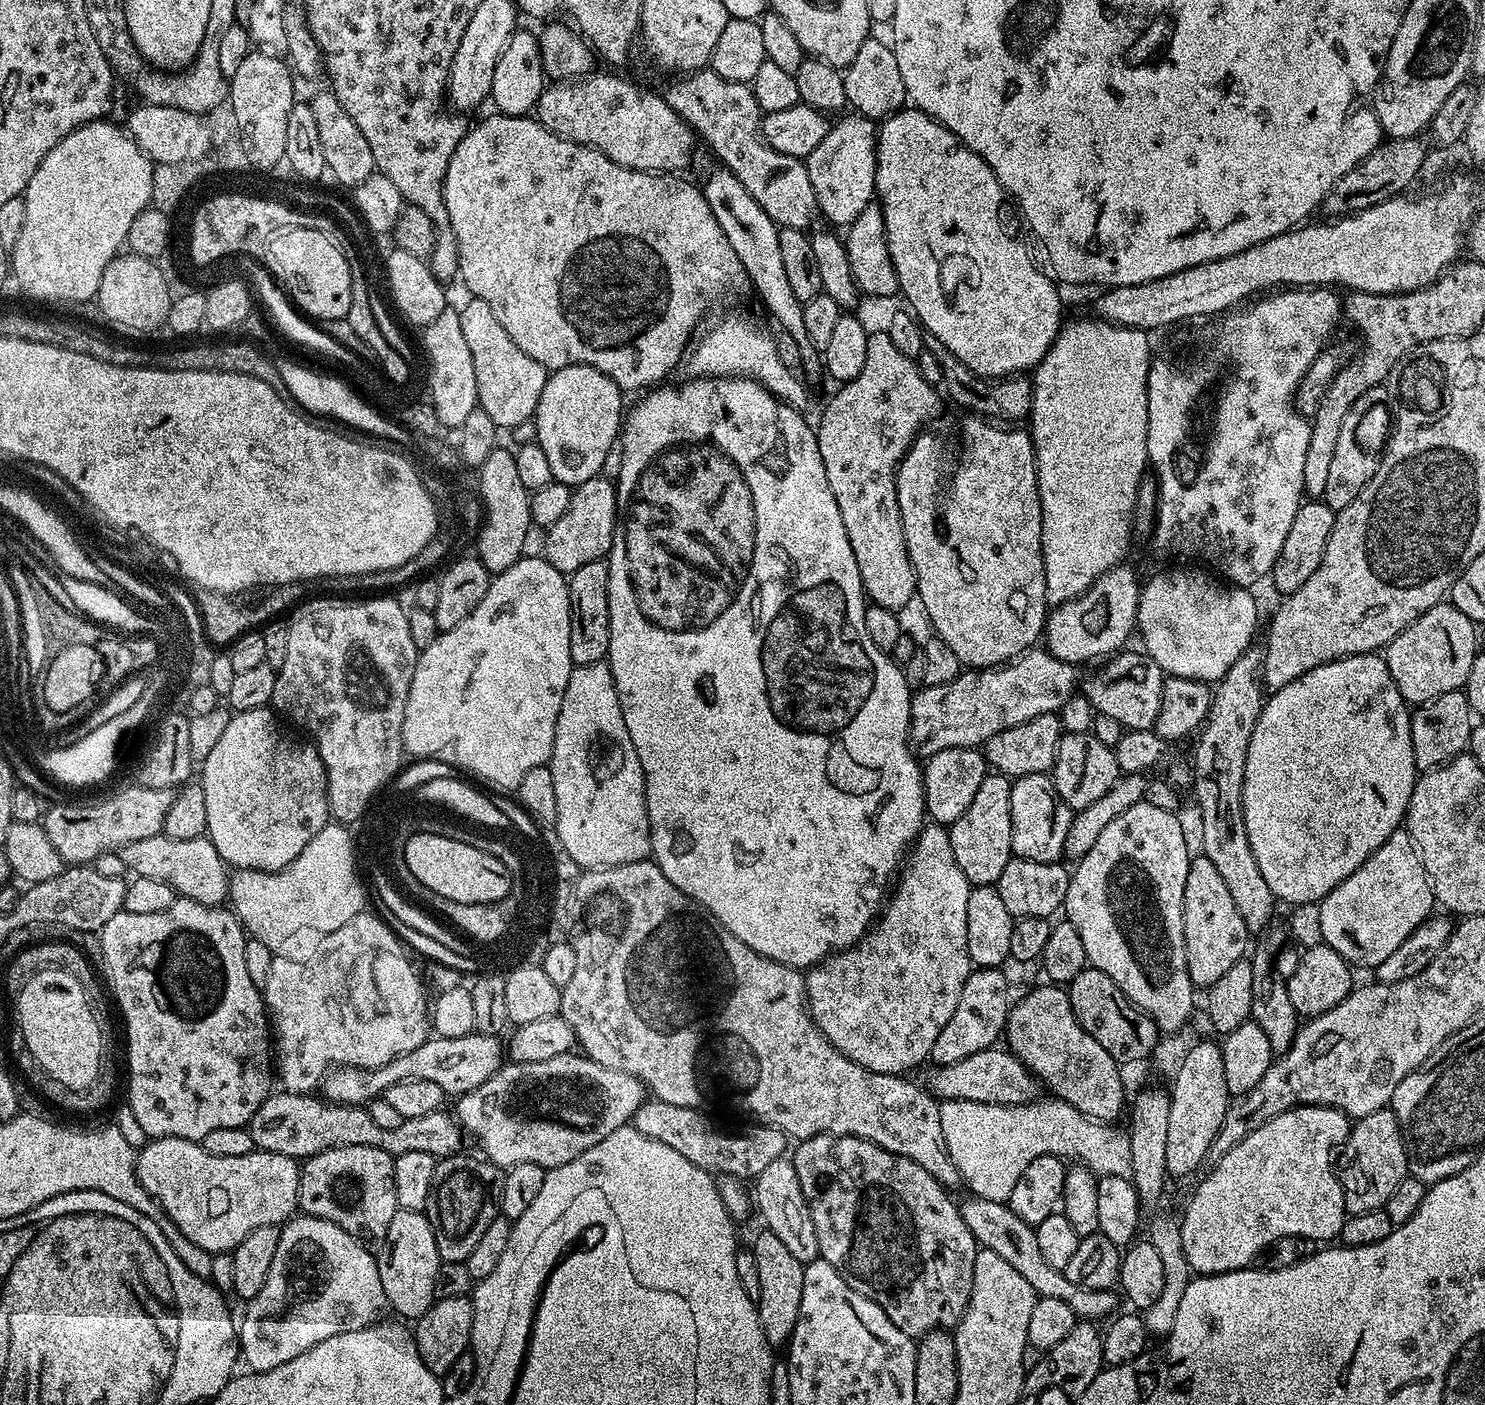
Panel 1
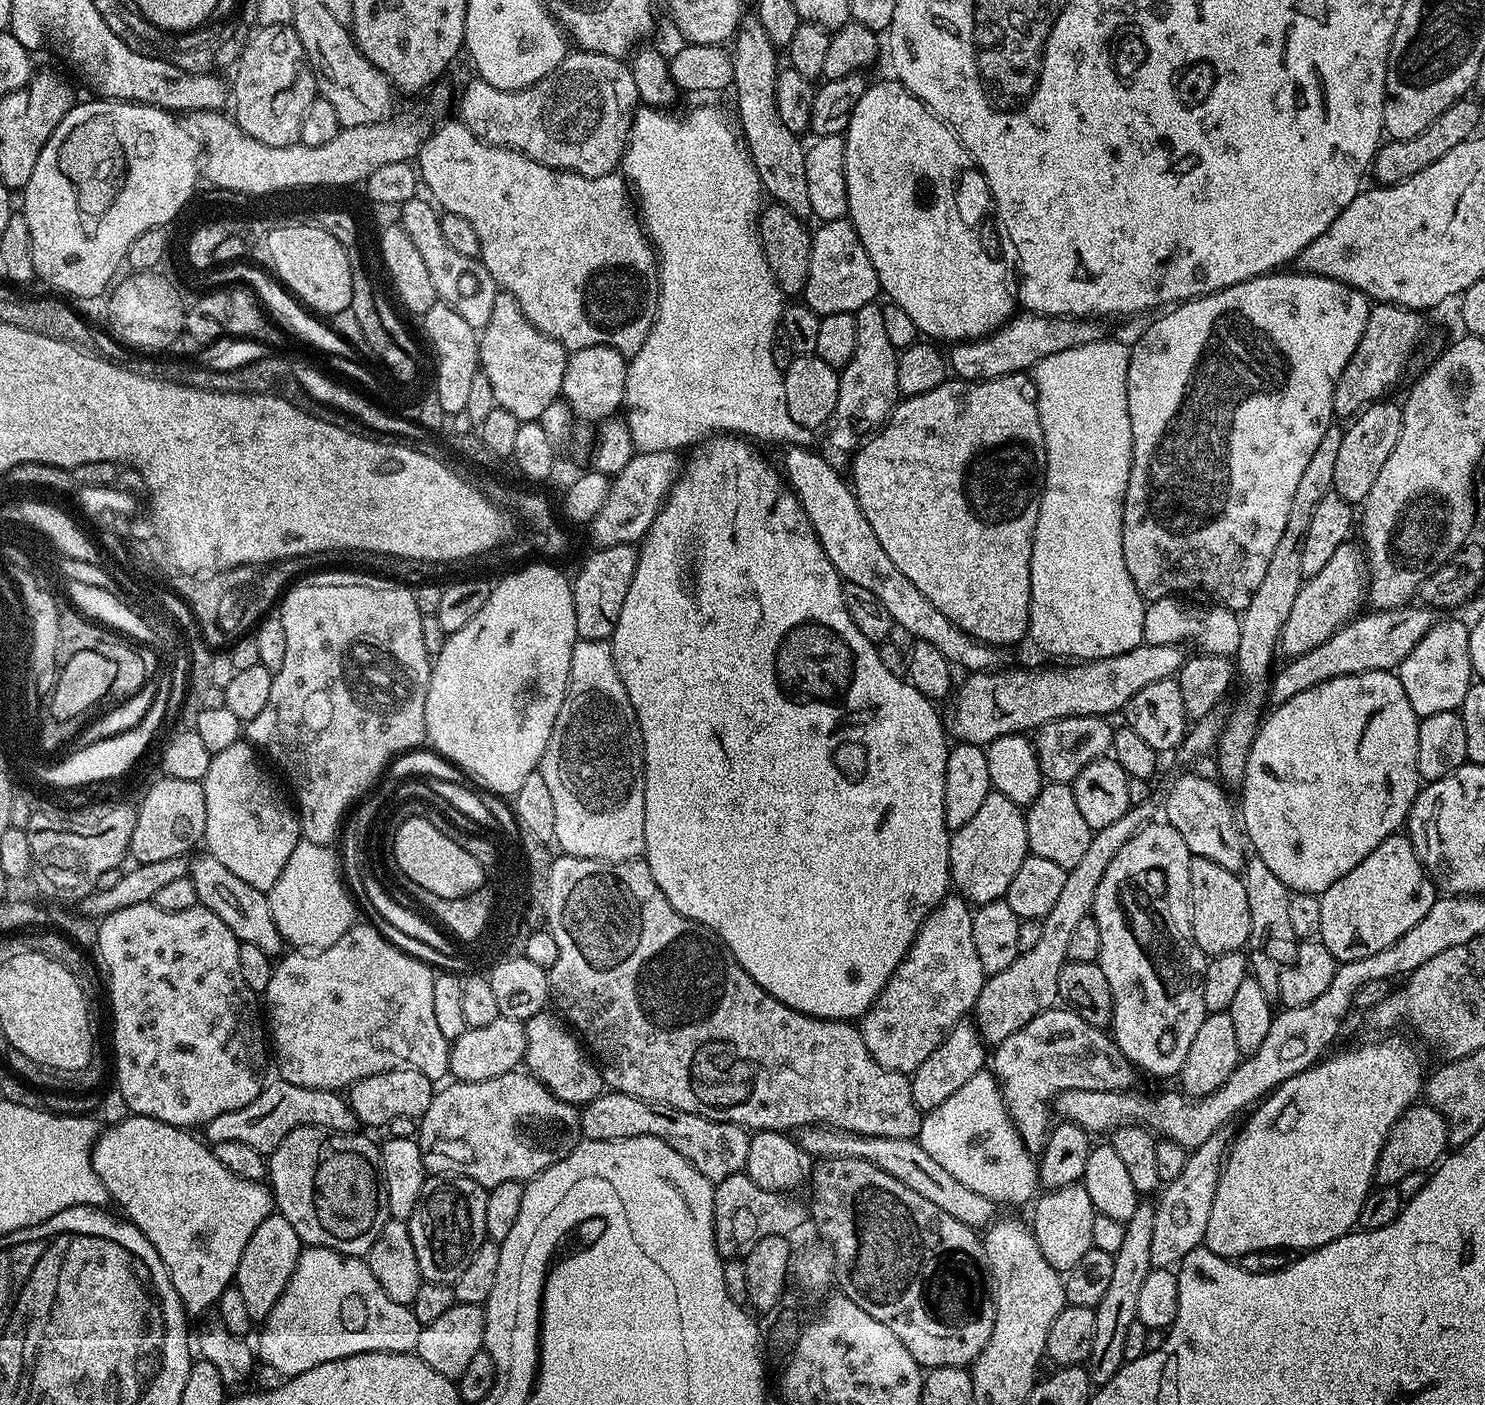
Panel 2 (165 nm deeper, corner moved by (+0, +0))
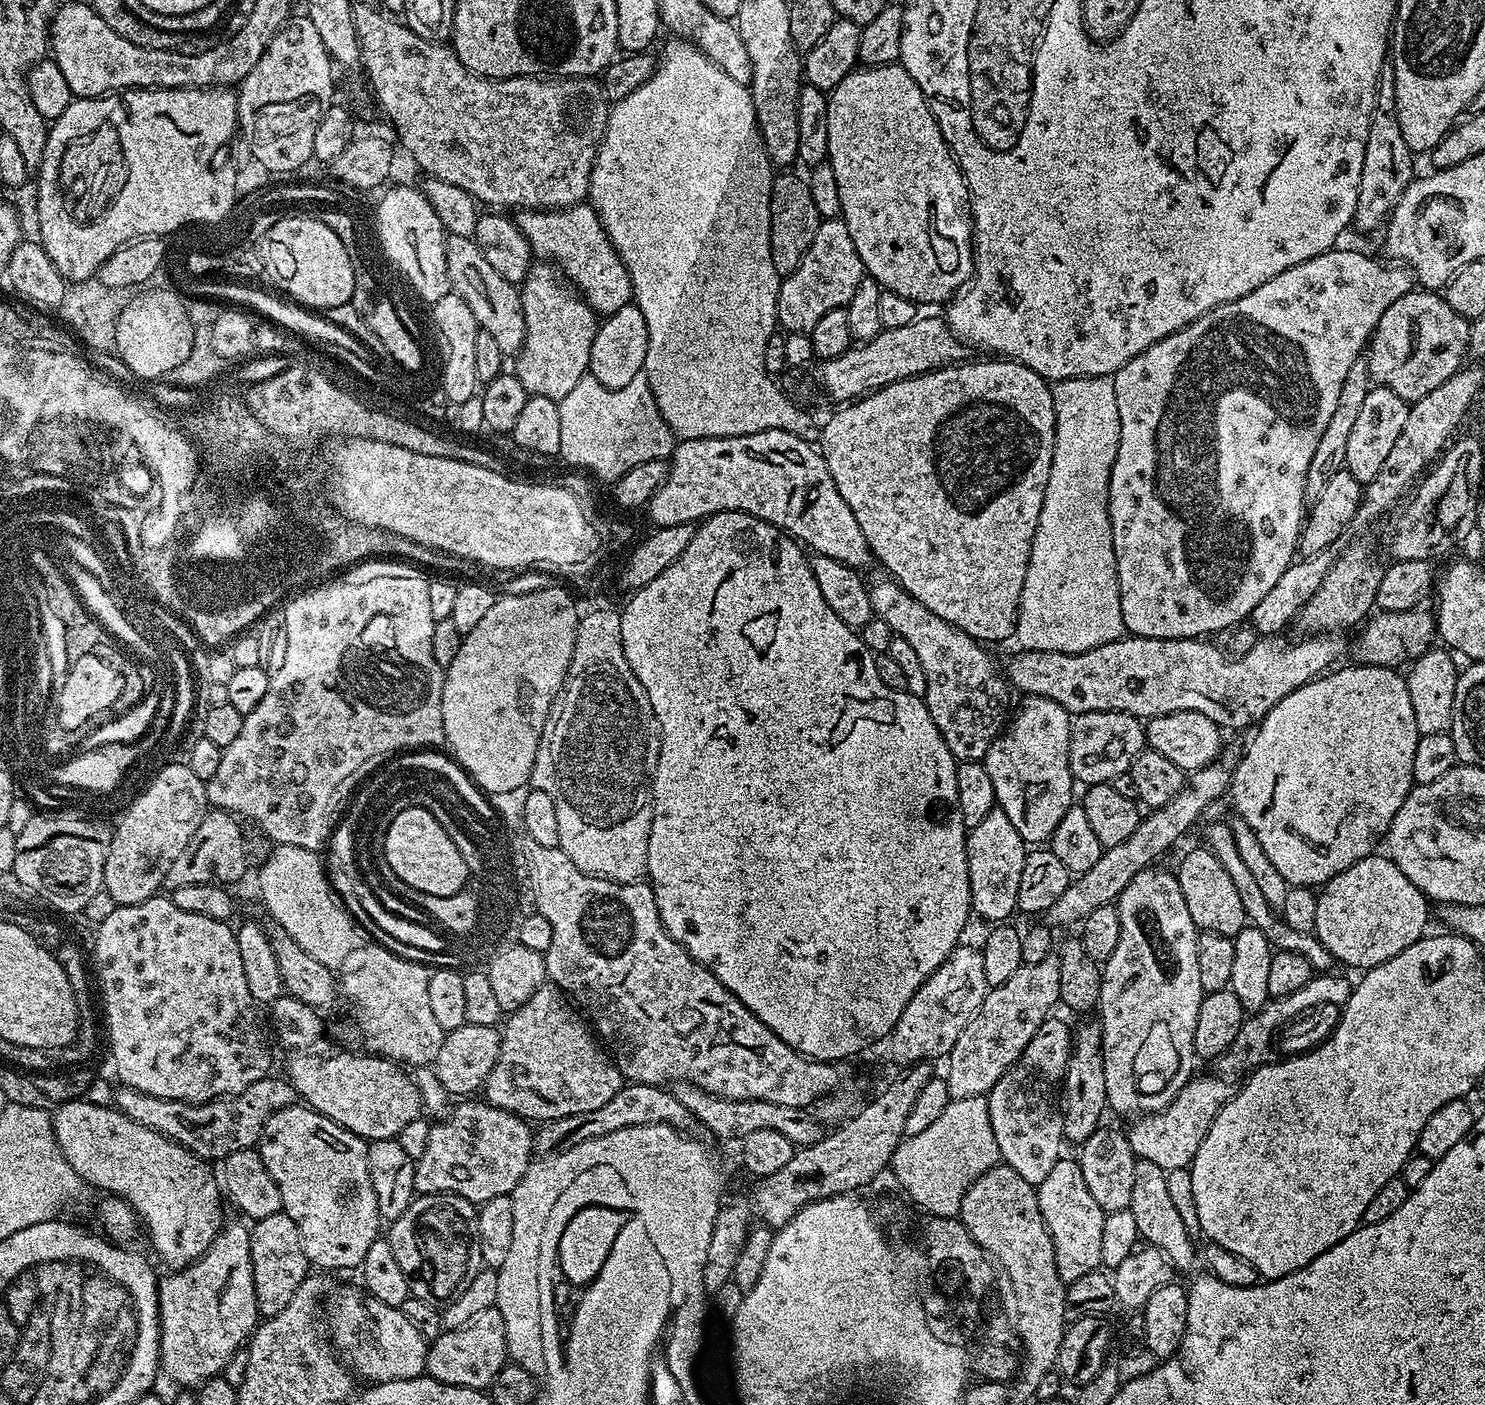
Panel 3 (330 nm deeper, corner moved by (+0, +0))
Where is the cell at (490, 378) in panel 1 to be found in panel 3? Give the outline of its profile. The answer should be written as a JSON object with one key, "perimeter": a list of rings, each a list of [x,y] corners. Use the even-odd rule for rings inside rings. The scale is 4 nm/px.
{"perimeter":[[[551,262],[533,263],[526,278],[520,281],[518,291],[522,302],[524,341],[514,356],[514,374],[529,396],[560,401],[588,372],[590,346],[594,346],[598,327],[597,313],[575,287],[561,279],[556,265]]]}

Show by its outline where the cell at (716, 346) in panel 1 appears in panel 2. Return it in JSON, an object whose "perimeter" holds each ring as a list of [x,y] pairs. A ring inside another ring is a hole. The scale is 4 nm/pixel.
{"perimeter":[[[644,106],[637,111],[636,115],[632,118],[632,134],[628,138],[628,147],[624,150],[624,158],[622,161],[622,172],[626,177],[631,191],[634,193],[635,199],[638,201],[638,216],[642,221],[643,227],[646,229],[648,239],[651,240],[653,248],[656,249],[656,255],[658,257],[658,263],[660,266],[660,302],[658,304],[658,310],[656,311],[656,321],[654,326],[650,330],[650,334],[646,338],[646,342],[637,350],[636,355],[631,357],[628,366],[628,377],[626,378],[626,386],[624,387],[624,402],[623,407],[628,408],[628,416],[626,415],[626,423],[630,438],[632,439],[632,447],[636,452],[676,452],[681,450],[680,448],[687,449],[689,446],[696,446],[701,443],[705,438],[709,436],[715,436],[717,434],[735,434],[741,438],[753,438],[757,436],[760,440],[773,440],[776,444],[784,444],[783,446],[795,446],[797,448],[812,448],[815,445],[815,440],[818,436],[815,431],[807,429],[806,426],[796,425],[793,418],[790,418],[790,413],[787,410],[786,402],[786,386],[784,385],[784,373],[780,372],[777,366],[774,366],[774,359],[772,355],[772,346],[775,344],[778,337],[778,329],[782,324],[782,317],[786,307],[786,297],[783,292],[780,291],[778,282],[774,278],[774,274],[770,270],[770,266],[766,262],[766,254],[764,253],[764,247],[760,245],[760,229],[758,227],[758,221],[762,211],[762,203],[760,204],[760,196],[762,197],[762,189],[760,187],[760,176],[756,172],[755,166],[752,164],[752,157],[749,156],[747,147],[738,135],[737,129],[728,121],[728,116],[720,108],[692,108],[685,116],[675,116],[672,110],[665,110],[660,106]]]}

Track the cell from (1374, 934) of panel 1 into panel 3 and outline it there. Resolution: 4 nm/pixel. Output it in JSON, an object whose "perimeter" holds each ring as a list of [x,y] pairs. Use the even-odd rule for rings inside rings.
{"perimeter":[[[1373,854],[1354,862],[1342,874],[1330,878],[1318,892],[1318,918],[1316,919],[1315,936],[1330,950],[1333,961],[1349,964],[1352,968],[1367,970],[1394,958],[1406,946],[1425,935],[1424,927],[1428,924],[1428,907],[1430,901],[1393,860],[1384,854]]]}

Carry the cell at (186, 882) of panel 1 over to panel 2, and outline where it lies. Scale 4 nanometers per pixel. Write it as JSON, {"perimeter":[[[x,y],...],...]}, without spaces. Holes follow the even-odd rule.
{"perimeter":[[[207,854],[195,856],[190,860],[190,875],[197,901],[203,907],[209,908],[215,916],[222,918],[222,922],[230,926],[230,930],[241,944],[258,946],[258,950],[262,950],[267,956],[279,957],[285,951],[286,941],[274,922],[274,914],[270,914],[267,895],[250,886],[250,882],[242,882],[242,878],[237,878],[231,870],[226,870],[226,866],[218,862],[218,858]]]}

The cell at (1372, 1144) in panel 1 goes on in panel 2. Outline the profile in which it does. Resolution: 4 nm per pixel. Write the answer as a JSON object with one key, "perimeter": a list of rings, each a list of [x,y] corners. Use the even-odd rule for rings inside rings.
{"perimeter":[[[1417,1102],[1397,1118],[1385,1138],[1382,1154],[1376,1163],[1375,1183],[1380,1186],[1396,1186],[1402,1178],[1406,1178],[1406,1174],[1427,1173],[1433,1166],[1439,1165],[1449,1151],[1448,1147],[1448,1127],[1442,1114],[1438,1114],[1438,1110],[1434,1110],[1427,1102]]]}

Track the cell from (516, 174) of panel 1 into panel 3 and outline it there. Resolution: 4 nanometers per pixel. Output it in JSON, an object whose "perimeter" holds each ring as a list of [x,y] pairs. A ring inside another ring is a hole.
{"perimeter":[[[581,202],[555,210],[524,210],[515,221],[528,239],[533,257],[555,264],[563,279],[575,287],[593,312],[605,317],[633,303],[630,274],[618,258],[591,203]]]}

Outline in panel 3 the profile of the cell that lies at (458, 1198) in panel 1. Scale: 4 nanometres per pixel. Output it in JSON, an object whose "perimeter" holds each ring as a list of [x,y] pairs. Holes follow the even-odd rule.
{"perimeter":[[[430,1192],[420,1194],[413,1199],[412,1205],[406,1210],[406,1214],[402,1214],[397,1220],[391,1221],[389,1230],[386,1232],[386,1239],[390,1242],[390,1250],[394,1250],[394,1258],[398,1261],[398,1266],[402,1266],[402,1274],[406,1274],[408,1279],[408,1290],[414,1298],[422,1298],[422,1302],[430,1302],[437,1306],[443,1305],[445,1302],[453,1299],[454,1293],[469,1279],[470,1271],[468,1267],[472,1264],[472,1256],[477,1255],[476,1251],[476,1214],[477,1205],[470,1203],[466,1198],[454,1195],[453,1192]]]}

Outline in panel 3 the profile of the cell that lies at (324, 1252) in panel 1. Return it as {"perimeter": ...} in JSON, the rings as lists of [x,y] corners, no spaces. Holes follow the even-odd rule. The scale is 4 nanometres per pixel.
{"perimeter":[[[344,1288],[333,1298],[330,1340],[340,1359],[348,1365],[349,1369],[357,1377],[365,1376],[368,1382],[390,1382],[425,1375],[424,1367],[429,1341],[424,1340],[422,1334],[418,1334],[418,1329],[411,1324],[410,1318],[406,1318],[401,1308],[391,1308],[374,1299],[367,1300],[363,1291],[355,1292],[352,1288]]]}

